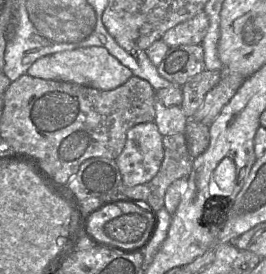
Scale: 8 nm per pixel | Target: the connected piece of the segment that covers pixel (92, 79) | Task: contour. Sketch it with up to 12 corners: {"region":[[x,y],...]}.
{"region":[[104,47],[37,59],[31,77],[112,90],[133,76]]}

